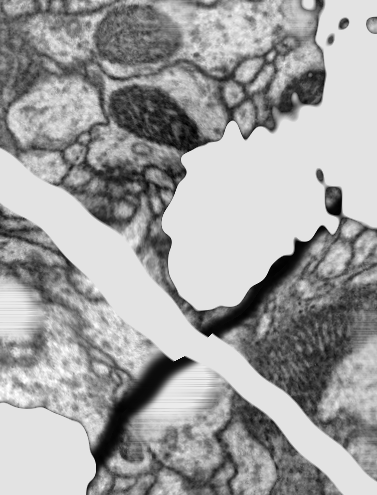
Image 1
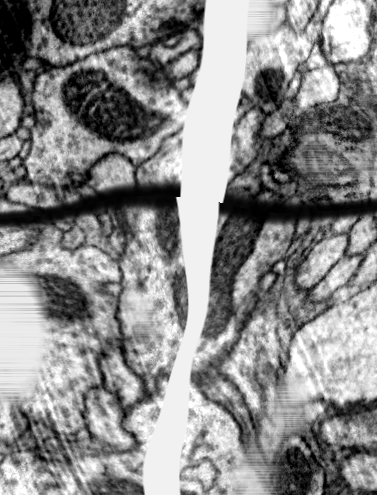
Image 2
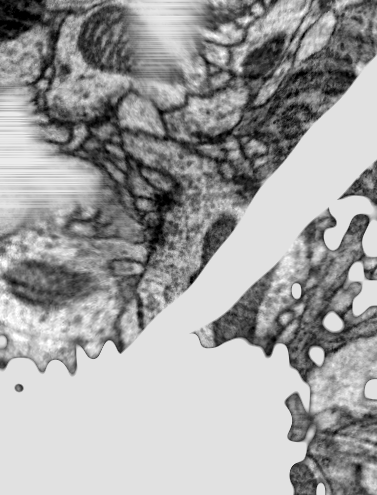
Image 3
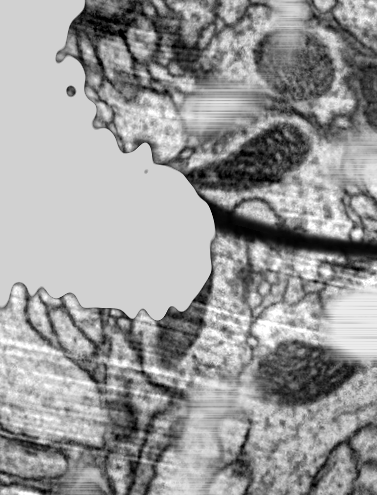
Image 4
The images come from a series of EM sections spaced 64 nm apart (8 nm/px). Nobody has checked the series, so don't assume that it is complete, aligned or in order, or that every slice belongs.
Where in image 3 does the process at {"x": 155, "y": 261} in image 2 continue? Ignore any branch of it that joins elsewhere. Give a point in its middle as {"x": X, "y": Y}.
{"x": 206, "y": 233}

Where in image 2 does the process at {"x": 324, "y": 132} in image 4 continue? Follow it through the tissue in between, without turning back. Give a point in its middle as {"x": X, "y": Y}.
{"x": 74, "y": 114}

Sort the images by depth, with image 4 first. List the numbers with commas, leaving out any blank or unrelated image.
4, 2, 3, 1

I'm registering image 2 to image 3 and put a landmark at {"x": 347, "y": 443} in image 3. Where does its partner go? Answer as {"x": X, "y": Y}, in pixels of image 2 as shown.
{"x": 339, "y": 434}

